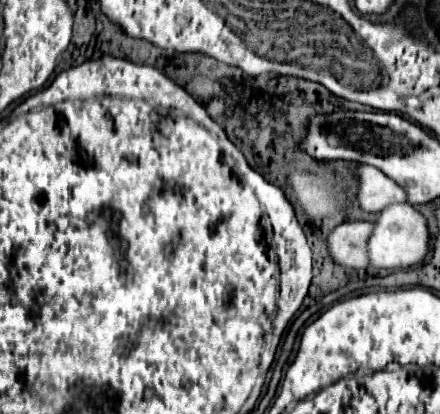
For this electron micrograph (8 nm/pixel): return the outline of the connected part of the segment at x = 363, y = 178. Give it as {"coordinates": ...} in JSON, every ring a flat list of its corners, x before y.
{"coordinates":[[372,165,354,167,354,175,358,177,358,205,362,211,378,213,386,205,396,201,406,201,406,193,392,179,388,179,380,169]]}

